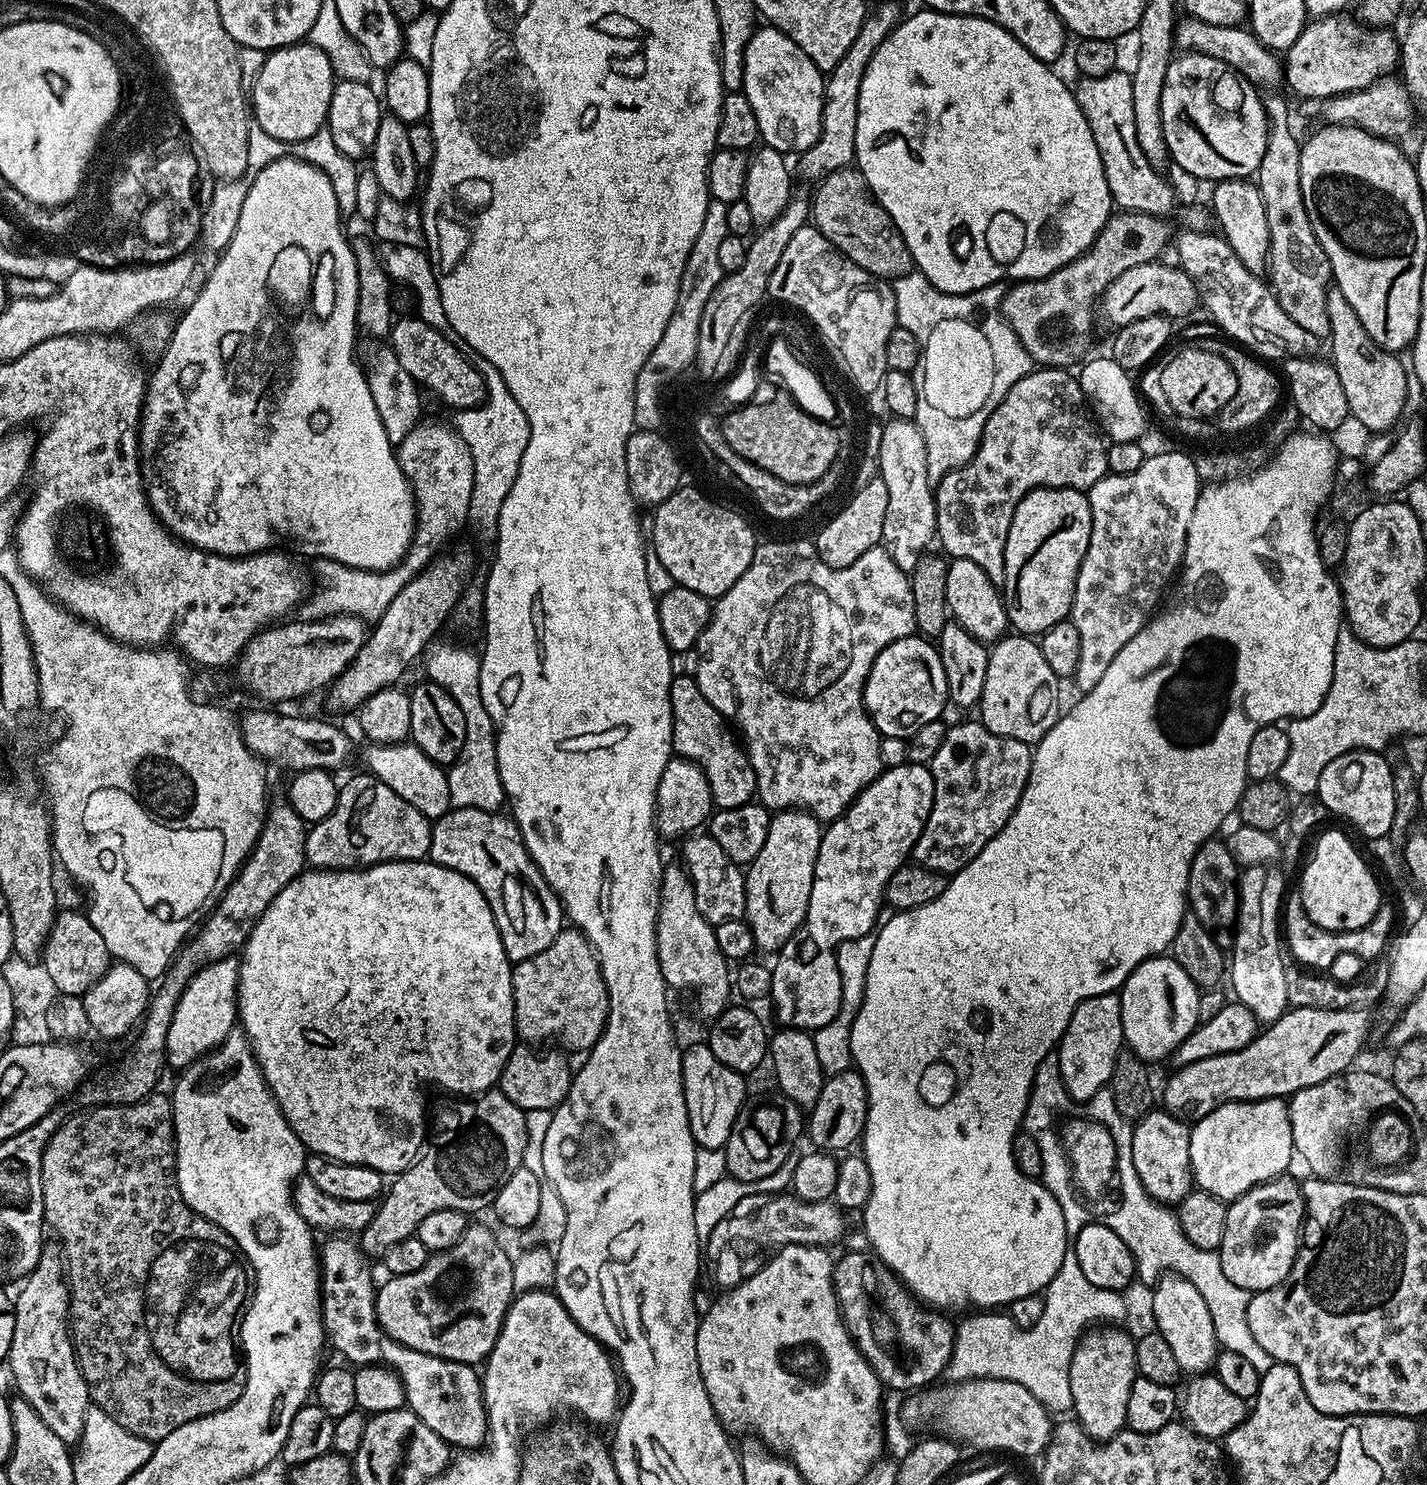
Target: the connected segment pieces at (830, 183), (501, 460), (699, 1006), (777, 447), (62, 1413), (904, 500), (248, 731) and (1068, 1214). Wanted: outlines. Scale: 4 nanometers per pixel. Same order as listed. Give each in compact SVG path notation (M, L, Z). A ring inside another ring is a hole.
M836 168L815 188L816 193L810 196L811 223L841 254L850 258L850 262L889 282L913 271L912 255L906 250L902 234L894 226L890 214L886 214L884 207L870 195L866 178L859 168Z
M476 356L474 363L484 376L486 402L478 408L459 409L455 413L454 430L466 442L474 462L474 490L468 520L476 523L482 535L492 538L496 535L502 502L506 502L506 494L510 494L510 486L514 486L518 478L518 466L522 462L522 454L526 454L526 442L530 442L530 422L526 418L526 410L514 402L514 394L510 394L502 374L498 374L498 366L490 366L490 362L481 356Z
M669 863L662 874L660 883L660 905L658 906L658 922L656 923L656 949L658 962L662 966L662 978L669 989L680 992L693 992L696 995L696 1012L706 1022L712 1022L729 1007L728 995L733 995L734 980L730 975L730 961L718 950L718 938L713 925L702 918L698 910L698 902L694 902L694 886L688 877L687 868L679 863Z
M784 394L777 400L756 403L733 407L729 416L720 420L721 432L730 448L784 483L812 484L822 478L831 468L832 452L836 452L831 423L806 414Z
M45 1243L35 1270L19 1288L20 1293L15 1293L14 1296L16 1321L7 1367L12 1367L12 1376L20 1391L17 1393L30 1402L34 1410L38 1410L38 1418L42 1418L42 1422L46 1422L46 1426L50 1426L50 1430L54 1430L54 1434L58 1434L64 1444L79 1445L90 1407L90 1397L72 1345L66 1265L58 1255L55 1243Z
M889 419L881 430L881 446L878 463L878 475L886 482L886 494L890 494L890 502L886 502L886 522L882 522L883 547L894 558L894 562L903 572L912 573L918 562L929 551L928 548L936 540L936 497L934 486L928 480L926 470L926 442L922 438L922 430L915 419Z
M256 708L244 717L241 715L238 723L253 754L261 761L273 760L284 768L292 768L293 773L326 770L336 774L352 756L351 738L328 720L311 720L308 716L279 716L276 712L263 712Z
M1048 1057L1040 1064L1036 1071L1036 1080L1032 1084L1031 1098L1028 1099L1027 1112L1024 1115L1023 1129L1034 1136L1035 1141L1042 1150L1043 1170L1041 1179L1048 1185L1055 1200L1062 1208L1063 1218L1066 1220L1066 1228L1069 1237L1074 1238L1081 1232L1082 1226L1088 1223L1085 1208L1076 1200L1072 1200L1074 1193L1073 1174L1065 1144L1063 1142L1058 1121L1061 1114L1061 1106L1072 1102L1071 1096L1062 1082L1060 1063L1055 1057ZM1048 1168L1060 1168L1060 1176L1064 1176L1064 1184L1060 1184L1060 1176L1056 1172L1048 1172Z

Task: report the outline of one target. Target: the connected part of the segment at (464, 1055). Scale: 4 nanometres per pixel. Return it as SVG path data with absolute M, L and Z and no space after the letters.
M427 858L422 860L391 860L386 864L372 864L363 868L305 870L301 872L298 878L294 878L294 882L290 882L290 886L286 886L286 890L282 890L282 894L278 894L274 898L274 902L270 902L266 914L262 914L262 918L258 918L254 930L248 935L248 940L243 946L239 961L240 985L236 991L239 1027L247 1036L248 1046L256 1056L264 1080L274 1094L286 1122L290 1122L294 1134L298 1134L298 1138L304 1143L304 1147L309 1153L325 1156L331 1160L357 1164L358 1166L370 1166L382 1174L389 1174L388 1172L399 1174L403 1172L404 1169L414 1163L422 1152L420 1143L424 1140L424 1128L420 1125L420 1084L437 1084L438 1087L445 1088L448 1092L460 1092L456 1094L464 1098L472 1098L477 1094L483 1094L499 1081L503 1067L506 1066L507 1059L511 1056L512 1049L518 1044L516 1015L514 1014L514 994L512 993L512 969L514 964L513 961L508 959L506 950L502 946L502 938L494 914L490 910L482 890L478 890L478 886L474 882L470 882L470 878L458 874L458 870L450 870L441 864L434 864Z

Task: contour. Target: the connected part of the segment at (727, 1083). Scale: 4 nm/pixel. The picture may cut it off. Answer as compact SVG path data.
M700 1042L693 1048L683 1049L682 1078L684 1079L684 1093L686 1094L686 1110L690 1118L690 1130L697 1145L701 1149L723 1149L730 1138L730 1130L740 1113L746 1099L744 1093L745 1077L732 1068L727 1068L708 1049L707 1043Z

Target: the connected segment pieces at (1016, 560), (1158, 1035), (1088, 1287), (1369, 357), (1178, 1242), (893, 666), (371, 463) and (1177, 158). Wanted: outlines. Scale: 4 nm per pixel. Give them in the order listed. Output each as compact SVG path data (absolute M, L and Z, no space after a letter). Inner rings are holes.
M1035 488L1024 495L1022 502L1018 502L1010 522L1010 534L1006 538L1006 570L1002 585L1008 622L1017 633L1036 638L1050 630L1050 626L1071 617L1078 570L1088 549L1091 529L1087 492L1073 488Z
M1161 954L1143 960L1118 990L1127 1051L1145 1062L1167 1061L1199 1024L1198 1002L1201 993L1190 974L1186 974L1186 970L1182 970L1171 955Z
M1062 1258L1058 1272L1064 1272L1068 1280L1064 1280L1064 1284L1048 1284L1044 1289L1042 1318L1038 1318L1032 1328L1019 1328L1011 1315L1000 1310L980 1310L965 1315L968 1317L955 1325L956 1337L946 1369L947 1379L959 1382L998 1378L1018 1382L1018 1386L1026 1386L1049 1413L1067 1413L1072 1406L1070 1362L1080 1337L1091 1325L1088 1324L1091 1320L1120 1322L1128 1312L1128 1304L1121 1293L1094 1286L1094 1282L1089 1282L1086 1274L1082 1274L1082 1266L1078 1264L1068 1268L1068 1260Z
M1335 286L1328 289L1326 312L1330 314L1332 331L1330 363L1342 381L1351 419L1369 428L1368 432L1372 434L1387 433L1390 430L1387 428L1395 429L1401 423L1400 415L1404 416L1406 412L1404 404L1407 388L1407 373L1402 370L1398 355L1376 345L1374 338L1366 334L1366 326L1362 326L1358 314L1354 314L1354 306L1346 302L1346 294L1342 294L1342 290Z
M1156 1203L1152 1207L1152 1220L1148 1220L1148 1224L1152 1224L1150 1234L1141 1240L1132 1240L1132 1246L1129 1248L1136 1263L1139 1283L1155 1285L1165 1274L1184 1276L1190 1282L1194 1282L1198 1294L1202 1294L1202 1299L1210 1304L1210 1318L1214 1318L1217 1345L1225 1352L1233 1352L1241 1358L1247 1358L1254 1365L1254 1370L1262 1374L1270 1370L1273 1363L1270 1354L1266 1354L1266 1350L1258 1346L1254 1334L1250 1334L1250 1322L1246 1322L1250 1293L1242 1290L1242 1286L1236 1285L1235 1282L1230 1282L1230 1278L1226 1278L1219 1251L1211 1252L1194 1246L1194 1242L1186 1238L1180 1225L1180 1217L1171 1207ZM1228 1296L1232 1300L1228 1300Z
M913 634L906 638L898 638L890 642L874 658L870 666L870 674L864 683L864 708L868 711L868 717L874 722L874 726L879 730L881 737L893 736L896 739L907 741L926 722L934 722L941 719L945 714L944 704L949 703L948 687L946 686L946 670L942 666L939 647L931 639L919 634Z
M288 154L281 160L272 160L253 180L248 184L248 193L242 202L242 210L238 214L238 226L234 230L234 238L225 246L224 251L219 253L216 265L212 268L212 273L204 280L204 285L200 288L200 293L192 300L192 305L188 308L188 313L181 318L173 327L172 337L169 338L160 360L156 364L156 369L151 369L146 380L146 393L144 395L144 412L140 415L140 466L144 473L144 486L148 494L148 502L151 504L156 515L160 517L165 528L173 536L184 541L185 544L192 545L193 548L200 549L201 552L213 552L219 556L253 556L256 552L267 552L275 540L284 540L289 536L292 540L300 543L300 548L304 552L309 552L312 558L323 558L342 562L351 568L366 570L367 572L388 572L395 568L408 552L412 544L412 535L416 529L416 500L412 497L412 487L402 474L400 469L400 458L397 449L387 438L386 429L382 426L382 419L378 416L378 407L374 404L373 395L368 385L368 378L365 369L360 369L360 364L356 361L356 336L358 337L358 325L356 323L356 311L358 310L358 266L354 258L352 249L353 241L348 240L344 233L344 228L340 225L342 213L338 206L338 198L334 194L334 186L318 166L308 164L305 160L297 160L295 155Z
M1201 52L1177 55L1170 62L1170 70L1166 70L1160 113L1168 155L1177 169L1188 171L1201 182L1255 177L1262 162L1262 154L1266 154L1268 115L1256 85L1242 79L1235 68Z

